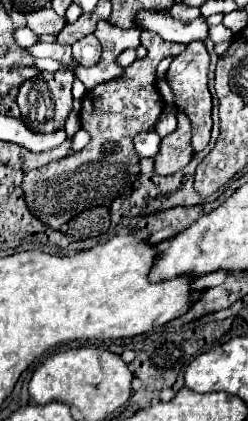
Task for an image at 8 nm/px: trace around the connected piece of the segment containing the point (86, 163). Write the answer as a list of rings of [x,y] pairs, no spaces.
[[[141,32],[141,44],[149,50],[145,58],[127,66],[121,78],[85,92],[79,122],[81,128],[87,128],[91,142],[81,152],[31,170],[23,178],[23,192],[31,214],[53,230],[59,230],[61,224],[69,222],[83,210],[109,206],[115,198],[129,194],[139,178],[139,156],[135,154],[133,138],[137,132],[153,130],[163,114],[163,98],[157,90],[155,78],[157,64],[167,56],[177,56],[183,52],[183,46],[165,42],[153,32]]]

